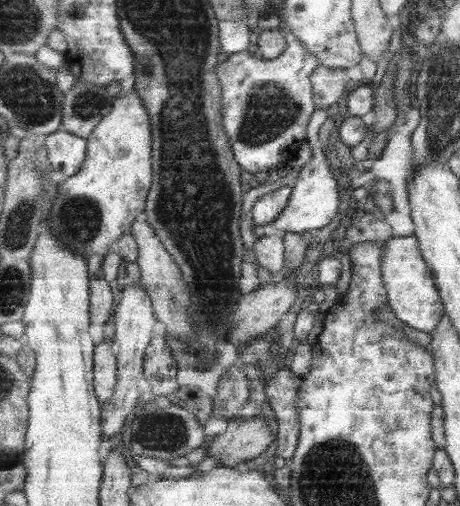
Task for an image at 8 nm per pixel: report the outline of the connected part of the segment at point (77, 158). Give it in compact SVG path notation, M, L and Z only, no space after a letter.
M61 130L48 135L45 152L53 170L53 180L63 184L80 174L88 158L88 139Z

